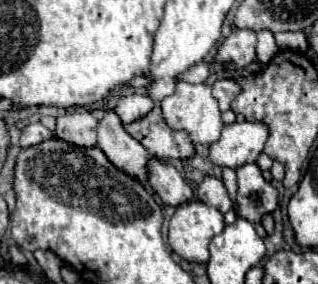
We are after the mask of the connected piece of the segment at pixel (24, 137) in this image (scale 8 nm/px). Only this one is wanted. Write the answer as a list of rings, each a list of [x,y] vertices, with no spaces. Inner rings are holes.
[[[28,123],[24,129],[22,129],[22,135],[20,135],[20,147],[30,147],[30,145],[38,145],[42,143],[44,139],[52,137],[52,133],[40,123]]]

